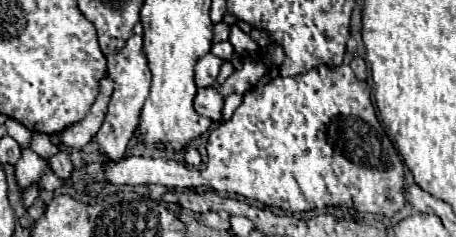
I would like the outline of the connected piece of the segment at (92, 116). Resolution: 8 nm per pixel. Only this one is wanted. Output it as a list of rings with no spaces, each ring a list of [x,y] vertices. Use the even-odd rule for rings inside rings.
[[[104,76],[100,80],[96,102],[90,106],[90,110],[82,122],[78,122],[78,124],[74,124],[58,134],[60,146],[70,146],[70,148],[80,150],[94,138],[94,134],[98,132],[98,128],[102,126],[102,120],[106,116],[106,108],[108,108],[110,96],[112,96],[112,84],[114,82],[110,76]]]

